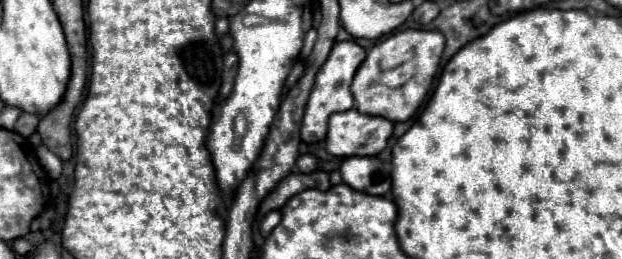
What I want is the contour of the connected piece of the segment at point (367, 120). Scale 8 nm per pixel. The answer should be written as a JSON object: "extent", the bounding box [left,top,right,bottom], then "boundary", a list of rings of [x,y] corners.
{"extent":[325,108,393,158],"boundary":[[[351,108],[329,118],[325,148],[339,158],[377,156],[393,134],[393,122]]]}

